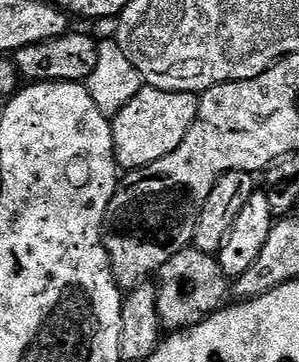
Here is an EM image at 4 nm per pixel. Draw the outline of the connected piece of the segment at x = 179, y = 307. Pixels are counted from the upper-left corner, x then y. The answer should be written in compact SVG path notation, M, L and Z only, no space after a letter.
M195 248L178 252L178 256L166 260L166 264L158 271L159 278L160 282L157 281L155 283L155 288L158 292L158 316L160 317L161 327L168 332L188 330L192 326L199 324L202 320L206 320L225 305L226 299L224 297L230 294L230 280L222 272L219 257Z

